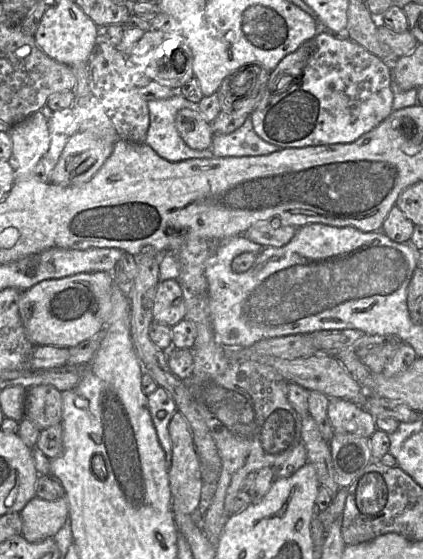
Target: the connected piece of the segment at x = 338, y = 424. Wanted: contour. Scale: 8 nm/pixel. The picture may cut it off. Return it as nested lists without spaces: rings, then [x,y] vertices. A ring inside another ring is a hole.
[[[330,398],[328,418],[335,433],[371,438],[377,429],[375,418],[363,407],[340,398]]]

